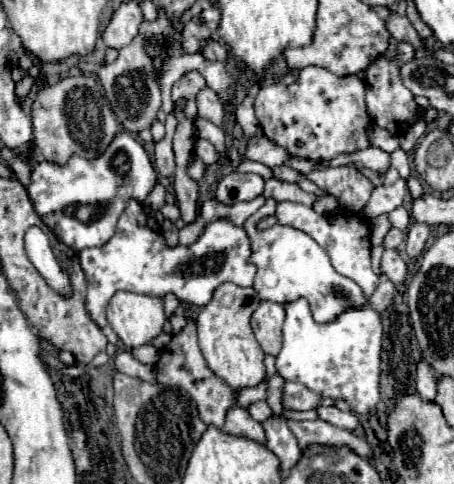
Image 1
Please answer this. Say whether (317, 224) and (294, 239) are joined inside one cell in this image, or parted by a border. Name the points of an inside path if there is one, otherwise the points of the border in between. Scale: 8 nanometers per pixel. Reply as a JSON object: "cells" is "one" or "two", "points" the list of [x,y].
{"cells":"two","points":[[277,223],[291,225],[291,227],[311,234],[312,238],[317,239],[317,243],[320,243],[329,254],[332,266],[342,274]]}

